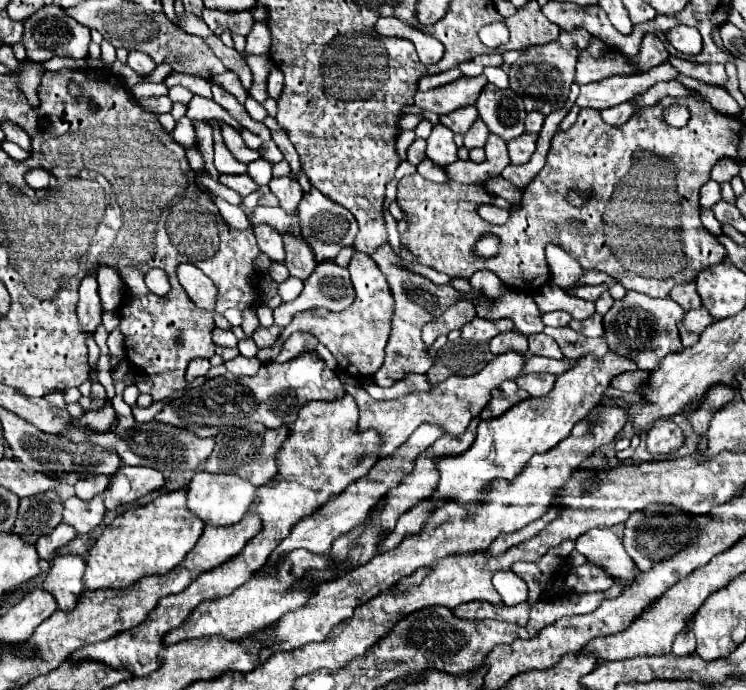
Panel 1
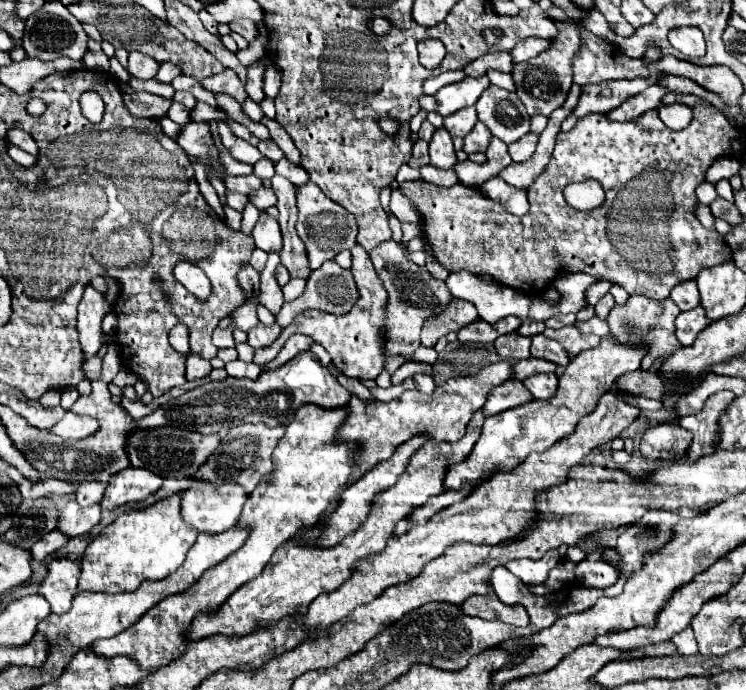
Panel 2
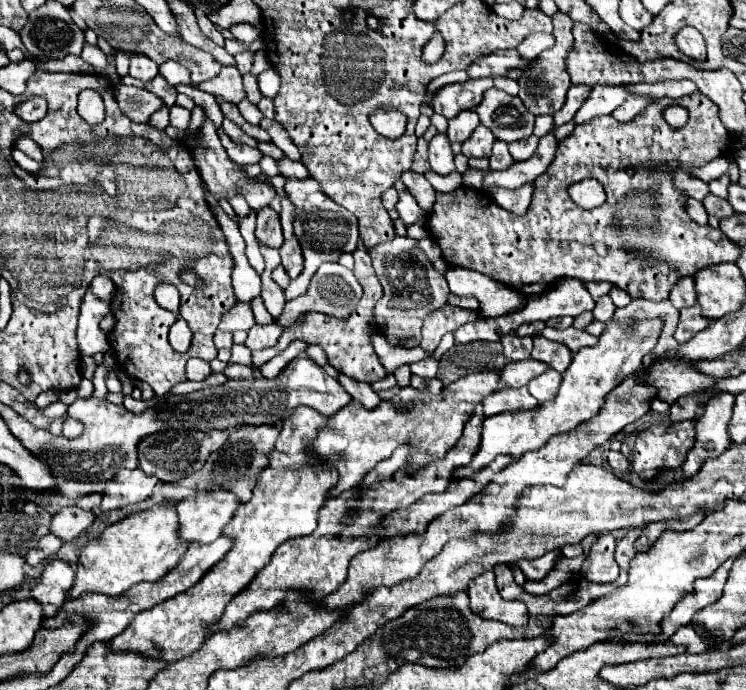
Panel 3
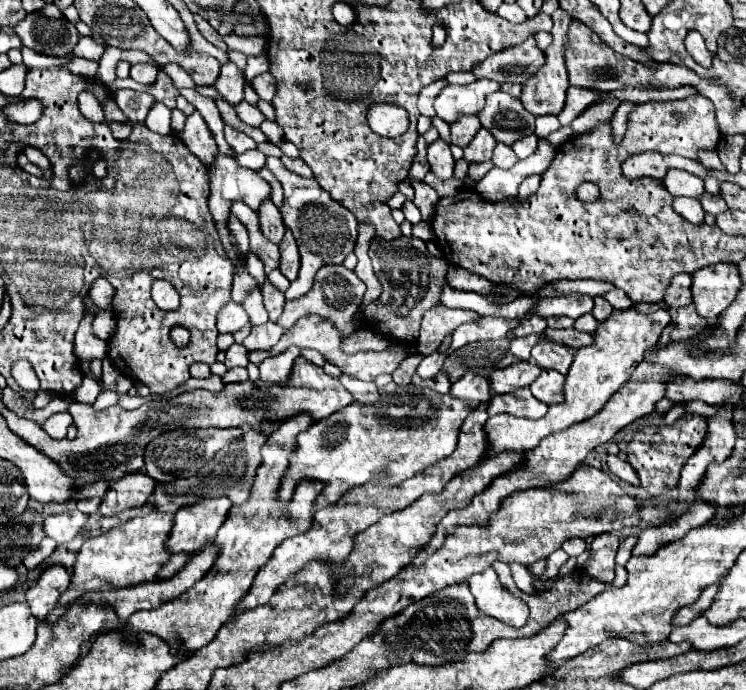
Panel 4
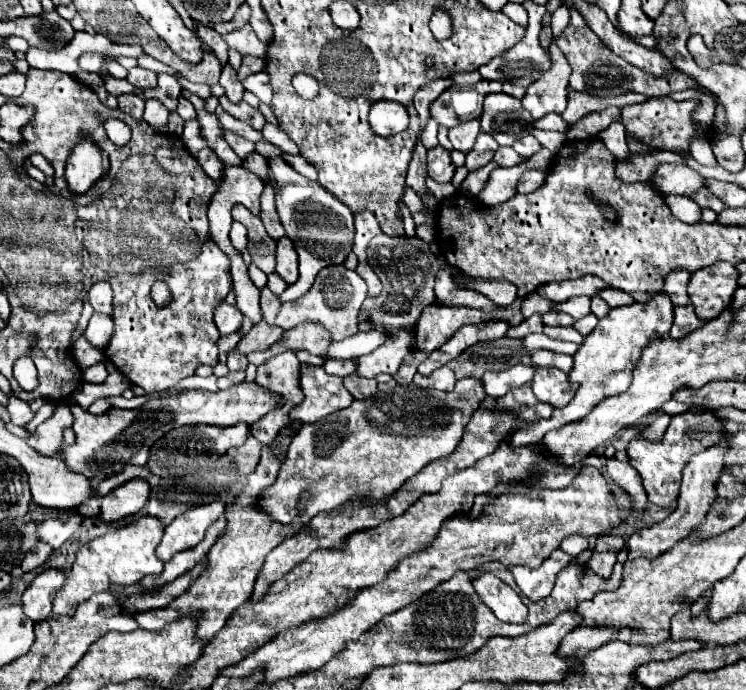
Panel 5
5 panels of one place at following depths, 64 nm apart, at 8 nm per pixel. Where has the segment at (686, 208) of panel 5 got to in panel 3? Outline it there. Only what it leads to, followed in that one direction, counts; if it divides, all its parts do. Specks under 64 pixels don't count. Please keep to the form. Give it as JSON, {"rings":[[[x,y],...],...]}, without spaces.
{"rings":[[[690,198],[690,200],[688,200],[688,214],[690,214],[690,218],[692,218],[694,222],[698,222],[700,226],[708,226],[708,212],[706,212],[706,208],[704,208],[702,202]]]}

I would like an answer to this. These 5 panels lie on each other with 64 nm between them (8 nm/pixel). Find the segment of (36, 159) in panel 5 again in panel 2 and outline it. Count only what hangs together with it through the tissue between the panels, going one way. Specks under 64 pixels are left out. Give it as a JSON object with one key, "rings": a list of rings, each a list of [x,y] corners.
{"rings":[[[10,128],[8,130],[8,142],[22,148],[22,150],[26,150],[26,152],[30,152],[30,154],[34,154],[34,156],[38,154],[38,146],[32,140],[32,136],[28,132],[20,130],[20,128]]]}

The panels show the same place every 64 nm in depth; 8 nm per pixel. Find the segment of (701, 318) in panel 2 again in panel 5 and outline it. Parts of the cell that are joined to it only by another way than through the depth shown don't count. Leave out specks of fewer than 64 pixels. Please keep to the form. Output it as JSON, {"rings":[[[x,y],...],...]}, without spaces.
{"rings":[[[692,304],[674,308],[674,324],[672,324],[672,330],[670,330],[672,338],[684,338],[700,326],[704,326],[704,322],[696,316]]]}

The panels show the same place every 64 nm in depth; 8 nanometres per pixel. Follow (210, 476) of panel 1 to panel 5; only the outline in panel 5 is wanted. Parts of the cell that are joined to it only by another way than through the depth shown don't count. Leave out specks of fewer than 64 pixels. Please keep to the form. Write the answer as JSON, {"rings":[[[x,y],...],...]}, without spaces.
{"rings":[[[214,500],[208,504],[198,504],[190,508],[186,514],[174,518],[172,524],[166,526],[164,538],[156,548],[156,554],[164,562],[168,562],[174,554],[194,548],[204,540],[206,530],[224,514],[224,510],[226,510],[226,504],[220,500]]]}

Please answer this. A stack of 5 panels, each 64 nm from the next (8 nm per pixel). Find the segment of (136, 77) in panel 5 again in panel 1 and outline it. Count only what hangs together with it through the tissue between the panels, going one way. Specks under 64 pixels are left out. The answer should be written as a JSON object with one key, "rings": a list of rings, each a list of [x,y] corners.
{"rings":[[[136,50],[130,52],[128,66],[132,70],[136,70],[138,74],[148,74],[148,72],[152,72],[156,68],[156,64],[154,64],[154,60],[150,56],[144,56],[144,52],[136,52]]]}

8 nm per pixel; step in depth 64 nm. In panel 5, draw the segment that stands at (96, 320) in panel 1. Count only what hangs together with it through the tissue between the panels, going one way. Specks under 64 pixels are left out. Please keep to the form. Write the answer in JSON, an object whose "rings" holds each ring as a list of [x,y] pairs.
{"rings":[[[80,336],[74,346],[72,346],[72,356],[78,362],[78,366],[84,370],[96,362],[104,360],[104,352],[98,348],[92,348],[92,344],[88,344],[88,340],[84,340],[84,336]]]}

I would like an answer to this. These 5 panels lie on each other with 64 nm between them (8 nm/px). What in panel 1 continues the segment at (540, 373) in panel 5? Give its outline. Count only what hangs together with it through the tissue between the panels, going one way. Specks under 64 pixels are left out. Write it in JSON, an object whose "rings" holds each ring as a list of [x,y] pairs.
{"rings":[[[520,374],[516,384],[524,388],[530,396],[546,396],[554,386],[556,376],[552,374]]]}

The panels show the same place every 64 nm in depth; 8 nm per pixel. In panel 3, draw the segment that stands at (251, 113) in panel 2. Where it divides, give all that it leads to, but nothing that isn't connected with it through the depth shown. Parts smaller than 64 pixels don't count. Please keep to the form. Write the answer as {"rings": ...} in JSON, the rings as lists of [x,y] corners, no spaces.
{"rings":[[[242,100],[242,102],[238,104],[238,108],[240,108],[242,116],[244,116],[250,124],[258,125],[263,118],[263,114],[260,110],[258,110],[258,106],[248,104],[248,100]]]}

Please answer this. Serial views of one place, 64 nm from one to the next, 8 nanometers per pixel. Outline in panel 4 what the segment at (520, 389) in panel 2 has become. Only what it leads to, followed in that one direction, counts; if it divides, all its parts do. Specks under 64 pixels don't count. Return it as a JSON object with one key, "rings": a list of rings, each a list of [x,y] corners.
{"rings":[[[528,388],[508,392],[508,394],[496,394],[488,400],[488,416],[496,416],[502,412],[514,414],[514,416],[526,416],[526,418],[540,418],[548,412],[548,406],[536,400]]]}

